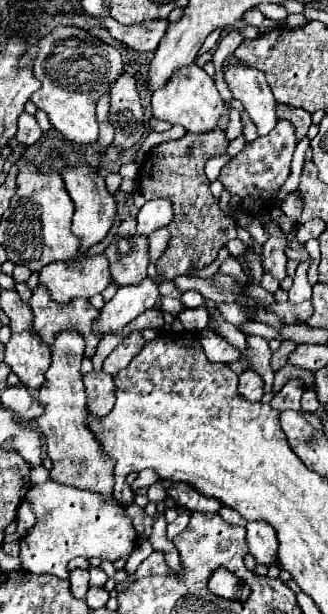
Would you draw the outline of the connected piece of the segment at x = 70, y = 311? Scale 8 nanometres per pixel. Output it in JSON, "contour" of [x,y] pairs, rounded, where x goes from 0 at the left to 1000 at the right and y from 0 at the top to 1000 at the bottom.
{"contour":[[[116,466],[85,495],[104,511],[104,537],[146,564],[159,564],[171,544],[195,537],[232,537],[262,557],[256,577],[268,577],[268,583],[293,577],[305,550],[280,544],[280,524],[293,521],[299,505],[262,485],[232,485],[220,495],[183,498],[152,489],[134,466]]]}

